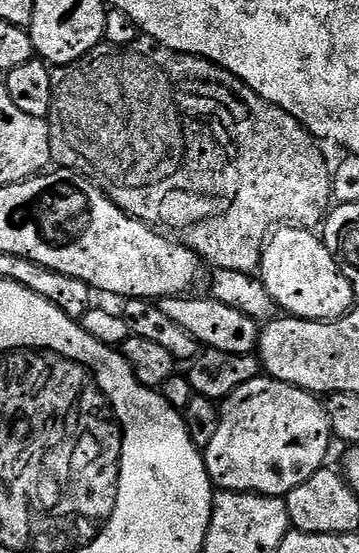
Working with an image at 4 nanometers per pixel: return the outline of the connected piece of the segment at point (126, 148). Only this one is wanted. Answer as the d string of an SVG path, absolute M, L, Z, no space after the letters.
M137 40L129 46L101 44L86 56L65 66L55 67L52 70L52 83L54 100L46 119L50 132L52 162L65 170L77 170L80 174L87 174L118 209L125 210L130 217L137 218L139 222L159 228L165 235L170 236L172 241L190 248L197 258L207 265L209 262L216 270L233 270L243 274L259 271L260 255L264 253L266 239L273 228L281 224L301 228L319 227L333 205L332 170L324 163L323 152L316 147L319 146L317 139L305 130L301 122L294 120L294 116L262 100L262 96L255 94L245 82L234 77L229 70L223 70L205 58L183 54L151 40Z

